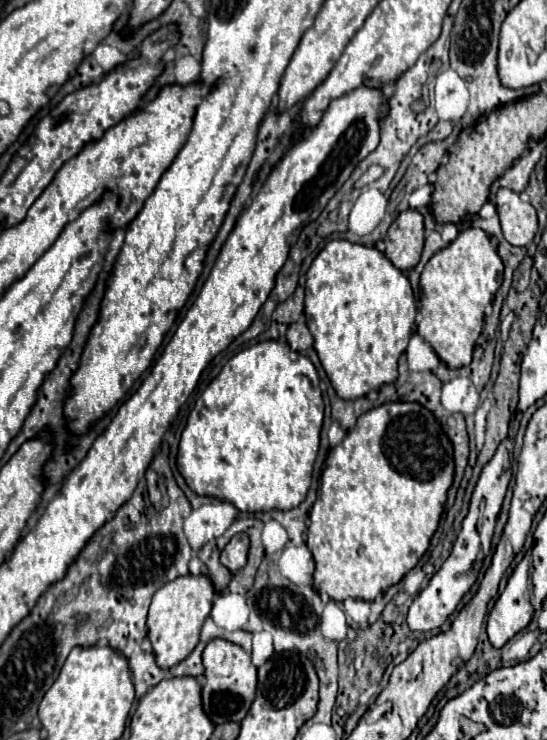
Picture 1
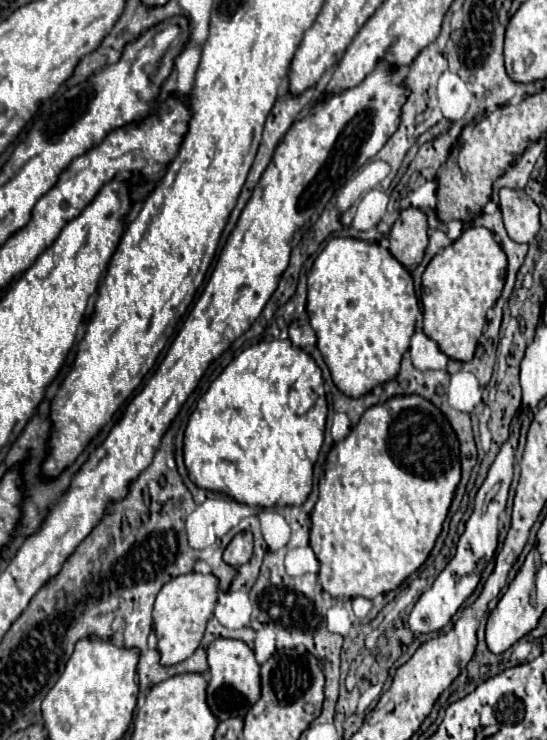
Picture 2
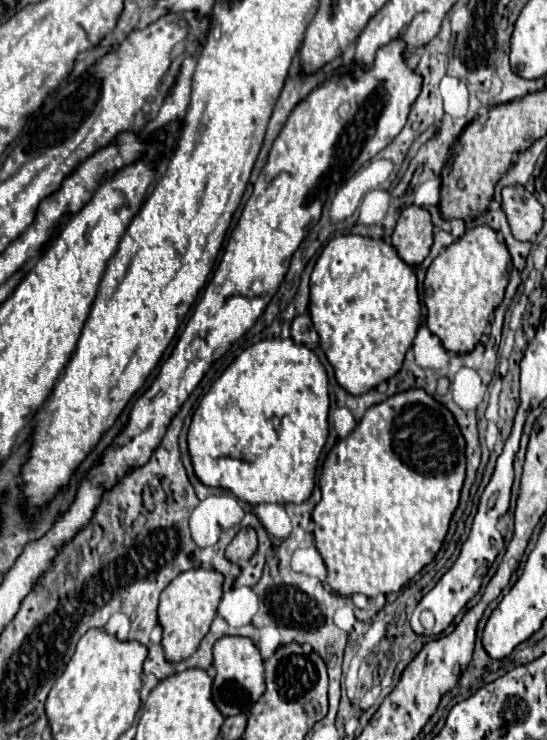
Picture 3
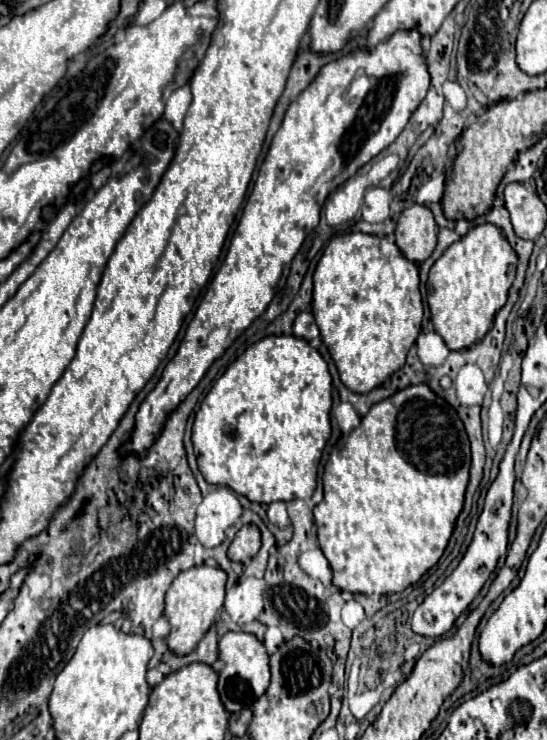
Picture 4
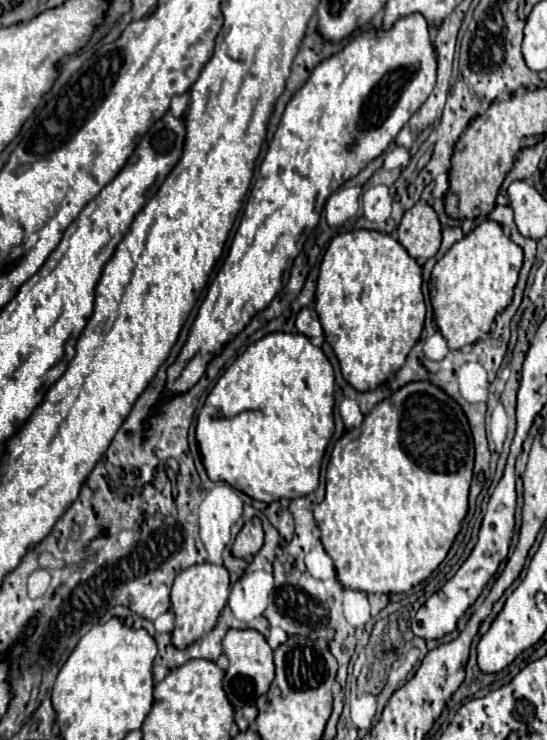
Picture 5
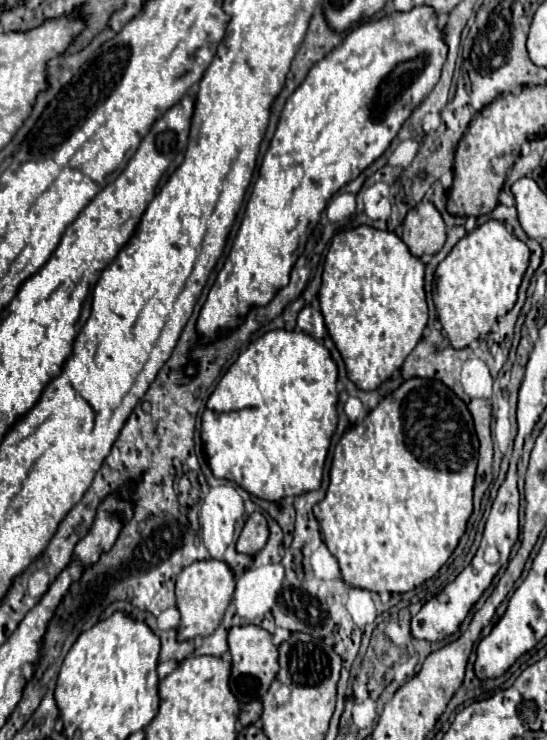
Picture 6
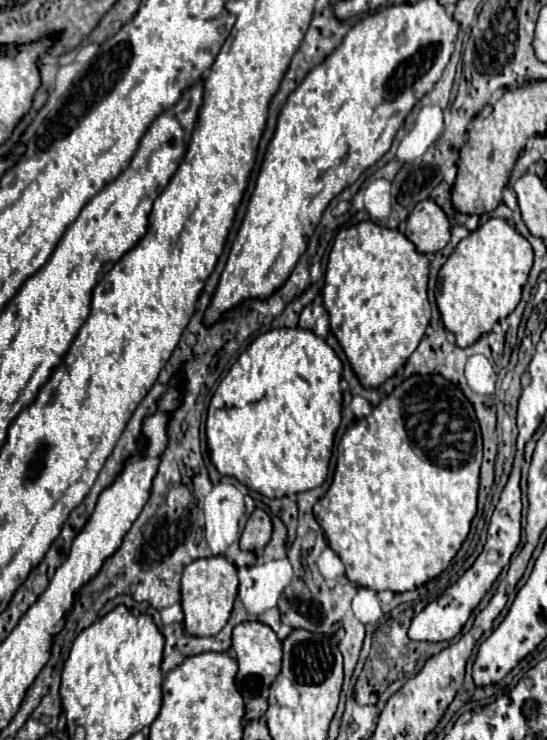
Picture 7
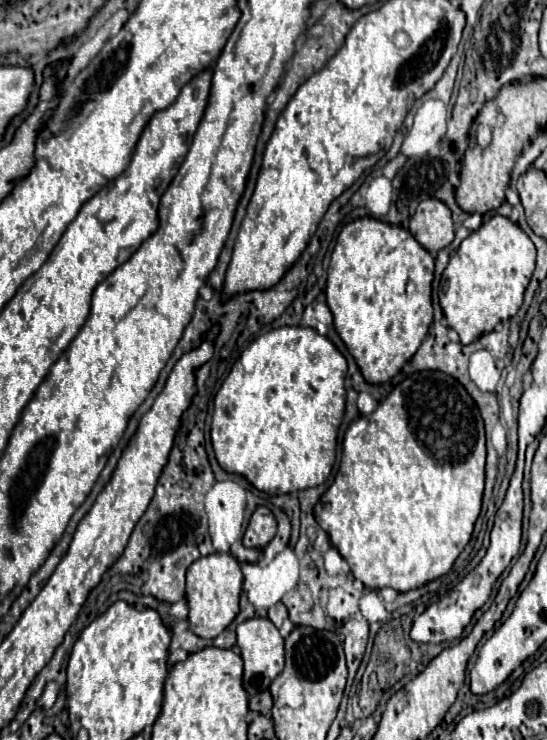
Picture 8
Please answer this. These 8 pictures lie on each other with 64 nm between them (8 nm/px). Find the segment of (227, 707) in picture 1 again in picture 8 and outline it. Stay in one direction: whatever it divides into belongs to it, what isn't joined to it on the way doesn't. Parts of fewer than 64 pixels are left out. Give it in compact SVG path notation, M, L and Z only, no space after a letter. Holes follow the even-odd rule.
M252 618L242 622L236 628L236 646L240 648L240 656L244 662L244 674L242 674L242 684L246 694L252 698L254 694L266 692L272 680L282 672L284 668L284 638L280 636L278 628L264 618Z

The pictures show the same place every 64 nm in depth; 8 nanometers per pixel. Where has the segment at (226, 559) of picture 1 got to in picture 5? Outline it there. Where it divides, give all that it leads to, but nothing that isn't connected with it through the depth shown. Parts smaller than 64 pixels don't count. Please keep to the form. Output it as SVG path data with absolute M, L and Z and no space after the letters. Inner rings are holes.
M252 518L238 532L238 536L232 544L232 556L250 560L254 554L258 554L258 550L262 548L262 542L264 542L262 524L260 524L258 518Z

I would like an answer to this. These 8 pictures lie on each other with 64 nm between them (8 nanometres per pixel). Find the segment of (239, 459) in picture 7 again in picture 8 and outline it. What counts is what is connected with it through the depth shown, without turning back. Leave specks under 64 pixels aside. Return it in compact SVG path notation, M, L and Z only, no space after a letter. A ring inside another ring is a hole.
M284 326L258 336L232 366L214 396L210 438L220 468L244 476L256 490L280 496L320 486L336 458L336 434L344 416L346 360L336 346L312 328Z

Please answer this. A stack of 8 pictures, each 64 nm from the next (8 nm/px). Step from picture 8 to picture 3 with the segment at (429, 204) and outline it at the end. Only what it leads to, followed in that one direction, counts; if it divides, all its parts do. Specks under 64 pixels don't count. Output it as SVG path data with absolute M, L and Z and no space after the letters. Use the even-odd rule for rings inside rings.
M408 206L400 212L398 224L392 234L392 246L396 254L412 268L416 268L430 252L432 246L432 222L428 210L420 206Z

